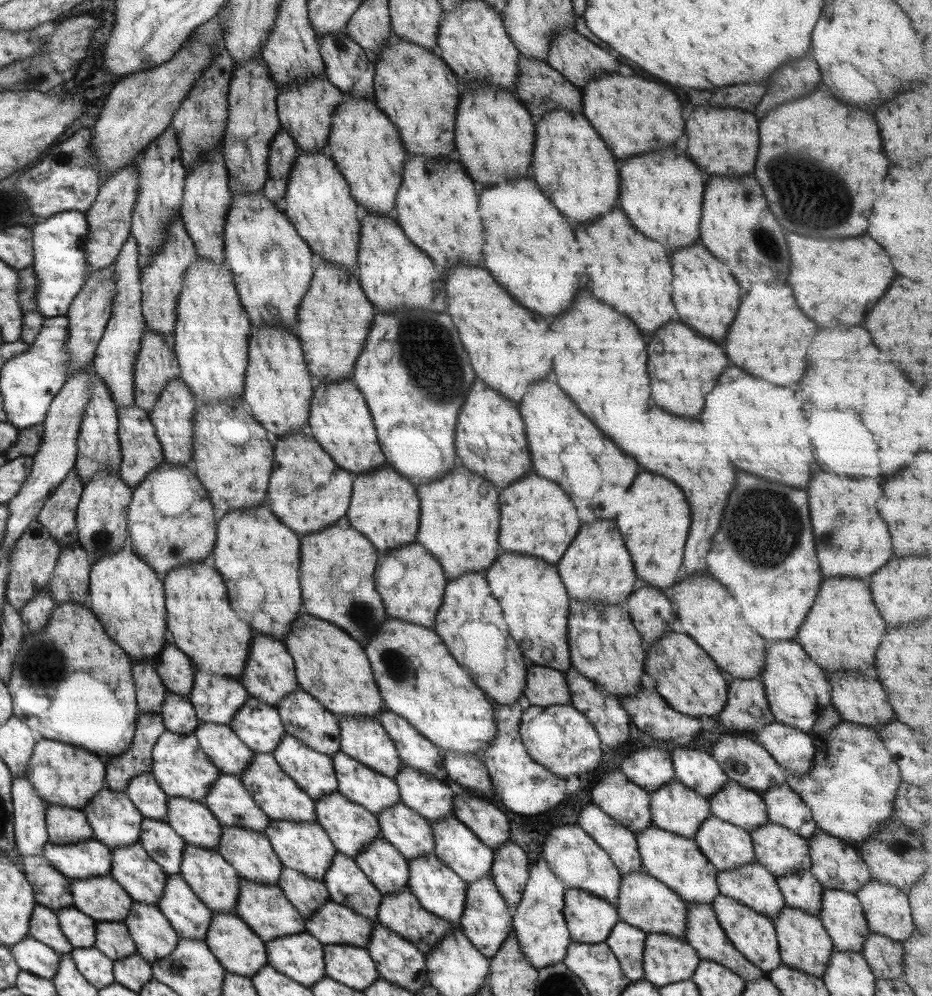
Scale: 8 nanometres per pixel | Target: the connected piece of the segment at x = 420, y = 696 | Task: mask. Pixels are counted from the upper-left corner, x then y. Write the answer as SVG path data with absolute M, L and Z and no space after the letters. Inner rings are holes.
M391 617L385 618L379 630L381 632L365 642L363 650L373 670L383 707L406 720L441 750L479 756L496 733L493 702L475 686L464 668L459 668L432 630ZM389 652L393 658L389 658Z

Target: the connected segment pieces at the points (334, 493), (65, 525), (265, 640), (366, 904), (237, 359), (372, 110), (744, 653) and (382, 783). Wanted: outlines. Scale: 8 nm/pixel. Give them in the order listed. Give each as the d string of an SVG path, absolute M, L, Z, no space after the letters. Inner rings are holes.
M297 432L297 434L288 434L283 440L279 438L274 446L273 464L275 468L269 478L269 488L265 498L269 504L266 506L289 530L301 537L304 534L323 530L345 518L352 493L353 478L356 475L337 468L335 462L313 440L313 437ZM293 472L297 472L305 480L305 486L302 486L302 490L298 490L299 494L295 492L291 496L289 492L285 492L287 488L285 482L289 480L287 476Z
M72 468L45 501L37 516L39 524L45 528L60 550L77 540L75 515L83 487L84 484L79 482Z
M254 633L244 671L238 682L251 699L276 707L279 701L291 695L293 690L298 690L294 670L293 659L282 641Z
M335 853L330 867L325 873L322 883L328 892L328 898L335 904L350 908L355 914L374 920L382 899L380 892L369 882L369 879L359 870L354 859Z
M196 256L193 264L184 272L183 286L178 296L173 344L175 361L180 378L190 393L200 400L201 406L215 404L220 400L236 402L243 396L245 369L248 361L249 335L252 332L249 317L240 305L232 283L232 274L225 264L213 264L207 258Z
M345 98L343 103L336 106L331 117L331 131L325 151L334 162L340 175L345 179L350 190L349 194L355 203L364 208L366 212L375 212L377 216L388 216L395 219L395 198L402 181L404 161L407 154L402 146L397 129L376 107L374 101Z
M680 576L677 584L673 587L672 597L677 606L677 613L674 615L680 621L683 632L690 636L691 640L694 640L711 657L711 660L715 661L717 668L723 672L727 672L734 678L741 678L741 680L757 679L764 667L767 642L745 624L741 617L740 606L727 592L727 589L709 576Z
M340 750L331 756L337 792L347 800L362 806L371 814L379 814L400 802L397 783L373 772Z

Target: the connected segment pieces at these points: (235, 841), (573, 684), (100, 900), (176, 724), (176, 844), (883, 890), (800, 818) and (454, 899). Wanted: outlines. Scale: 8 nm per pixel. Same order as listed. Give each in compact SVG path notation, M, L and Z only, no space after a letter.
M221 827L221 837L216 848L217 854L230 864L240 878L257 884L278 884L281 874L281 863L273 852L270 842L263 833L247 831L238 827Z
M573 667L563 674L571 706L578 710L597 732L599 740L605 751L617 748L629 740L629 718L626 710L619 704L615 697L607 695L605 691L597 689L591 680L583 678Z
M107 876L69 879L73 907L96 922L124 922L132 907L131 897Z
M166 692L159 715L163 726L173 734L192 735L199 725L191 703L173 693Z
M143 818L139 844L166 875L179 874L184 842L165 821Z
M870 880L855 894L870 932L904 942L914 931L906 893L890 884Z
M785 783L772 786L761 795L769 822L779 824L804 839L816 833L809 808Z
M433 853L408 861L408 888L423 910L450 924L458 924L464 909L466 883L450 868L439 862Z

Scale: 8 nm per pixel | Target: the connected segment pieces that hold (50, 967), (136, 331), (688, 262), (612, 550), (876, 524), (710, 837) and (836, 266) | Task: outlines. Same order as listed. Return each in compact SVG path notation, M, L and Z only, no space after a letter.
M30 936L9 949L18 967L25 972L45 980L52 980L58 972L60 956Z
M129 235L121 245L113 261L116 291L112 298L111 316L105 325L102 337L95 347L92 364L98 376L110 394L116 408L134 404L133 371L135 357L139 353L140 340L146 328L140 307L140 277L136 260L138 259L135 239Z
M699 242L679 248L671 254L673 268L673 304L679 314L679 322L695 330L699 336L723 344L725 334L731 324L731 316L735 318L739 306L739 288L733 276L727 272L724 264L715 260L709 251Z
M613 520L583 524L559 560L557 574L569 598L579 600L585 605L623 604L639 584L635 580L633 564Z
M827 472L813 474L807 488L807 504L823 580L835 576L865 578L891 558L889 532L875 508L877 498L881 498L881 486L875 480L839 478Z
M715 817L703 821L693 840L718 872L741 868L755 860L750 834Z
M787 234L785 240L791 254L789 282L821 282L821 292L793 292L797 306L817 326L831 328L837 324L861 324L865 320L865 314L885 294L887 286L893 280L893 268L889 258L881 250L881 246L875 244L869 236L831 242Z

